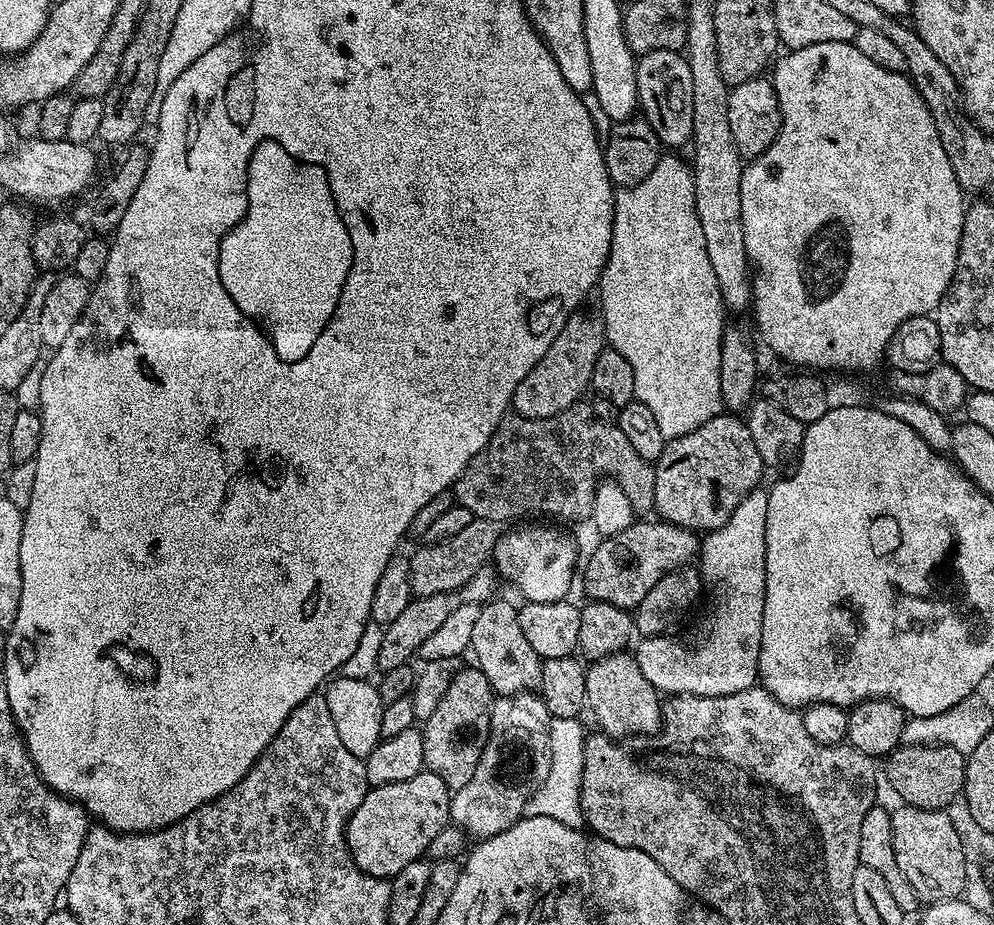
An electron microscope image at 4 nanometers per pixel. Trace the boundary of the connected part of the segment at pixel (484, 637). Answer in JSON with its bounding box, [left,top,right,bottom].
[470,598,544,697]

